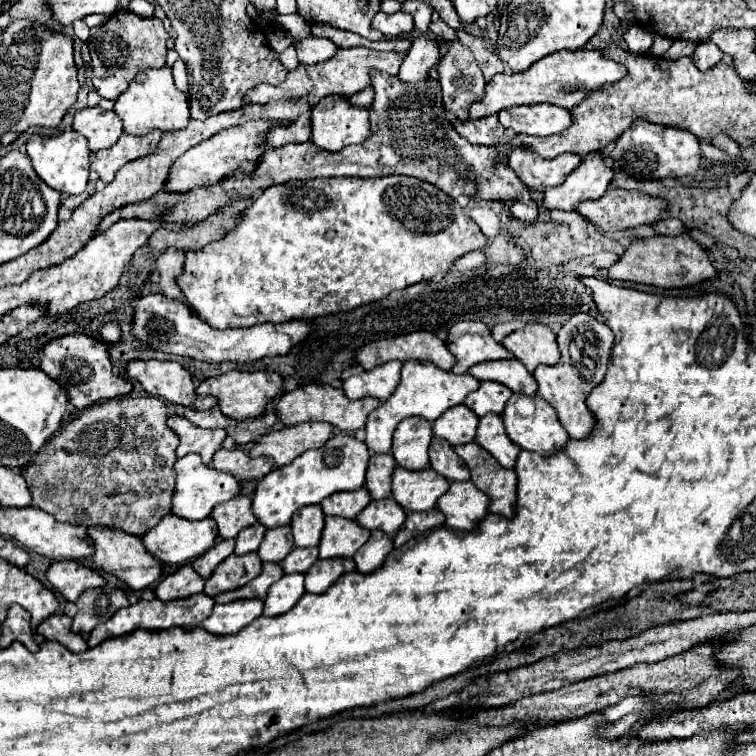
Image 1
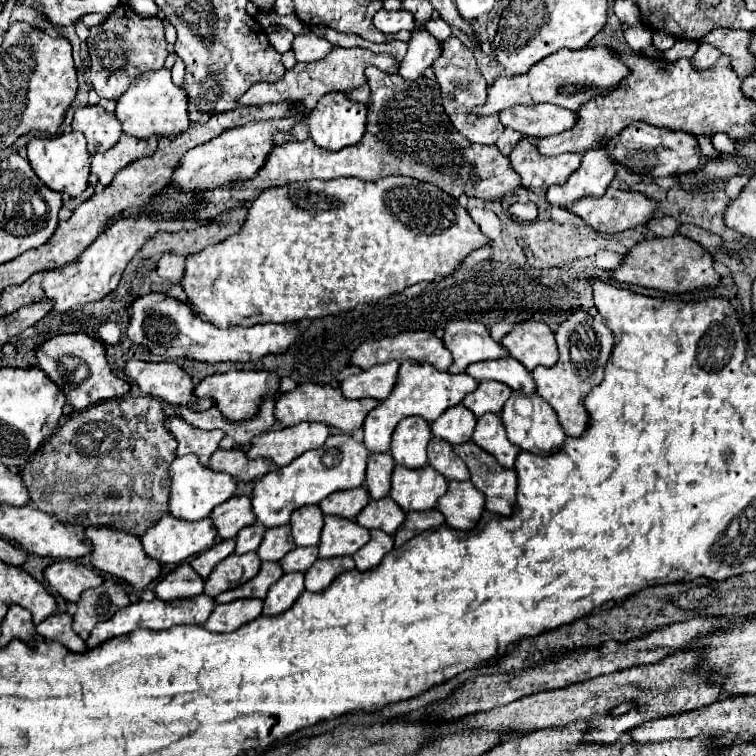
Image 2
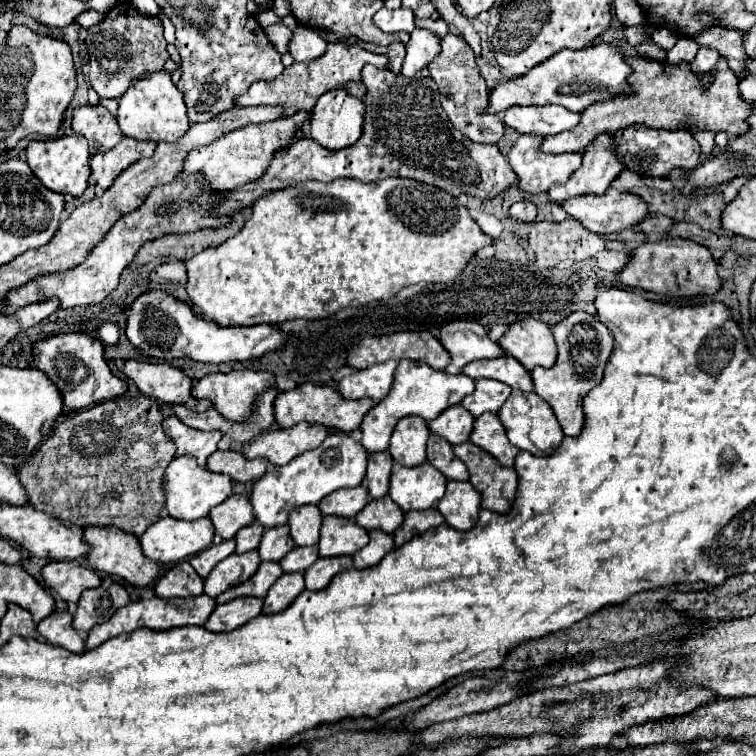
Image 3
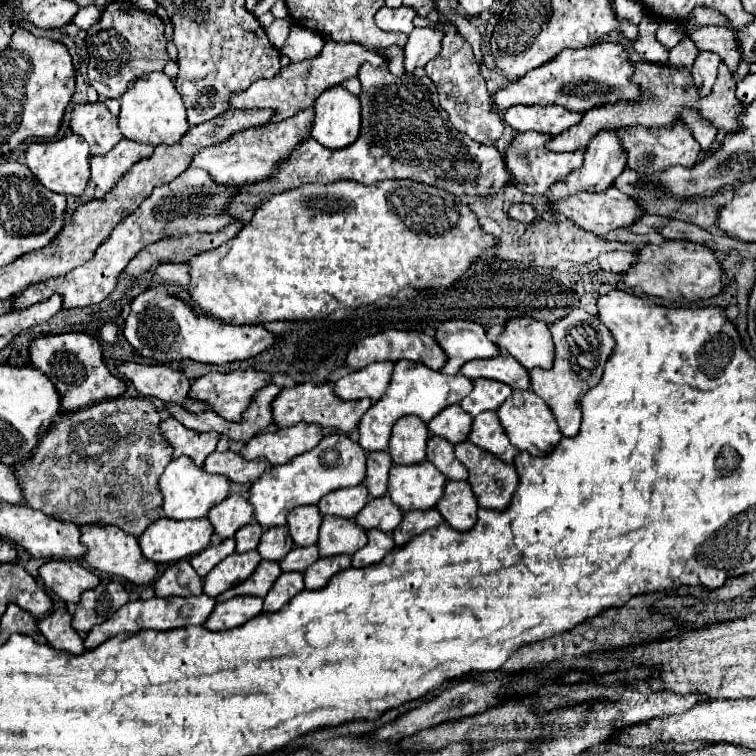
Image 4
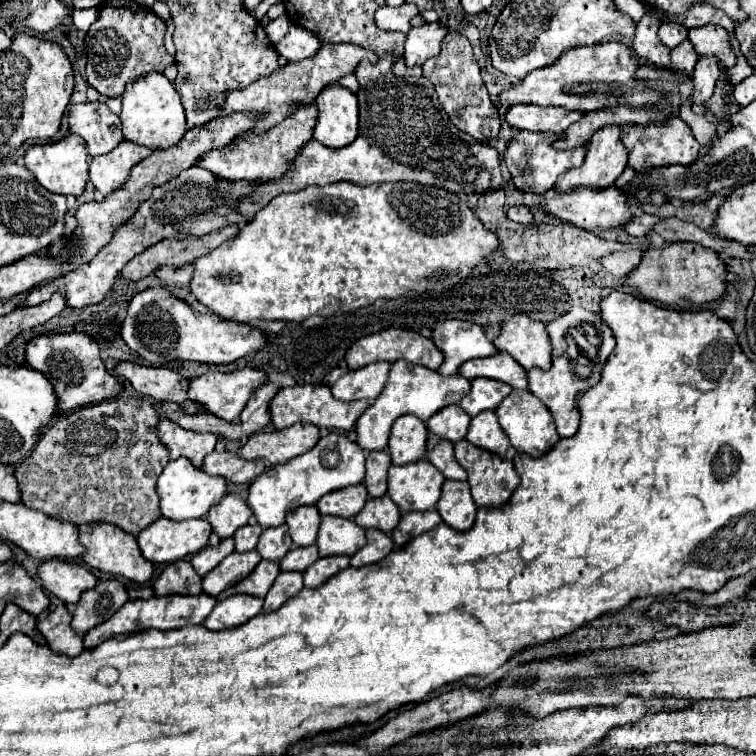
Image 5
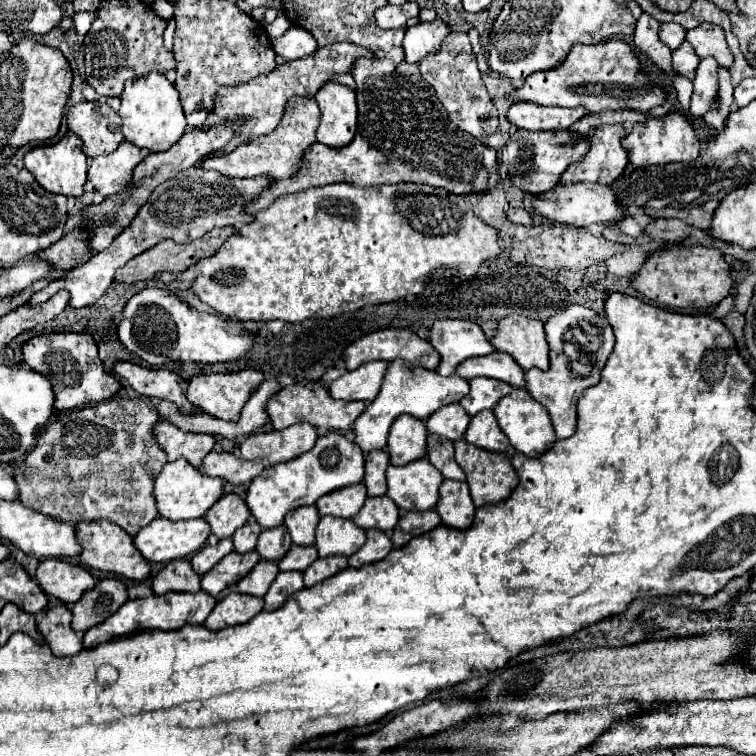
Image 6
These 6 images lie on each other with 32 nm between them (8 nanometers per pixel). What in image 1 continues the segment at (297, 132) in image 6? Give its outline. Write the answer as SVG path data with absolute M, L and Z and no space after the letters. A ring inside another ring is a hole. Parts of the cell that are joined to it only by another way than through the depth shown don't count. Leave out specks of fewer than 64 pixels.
M248 122L248 124L236 126L236 128L228 128L224 132L218 132L216 136L200 142L198 146L184 152L184 156L180 156L172 164L172 168L168 172L168 180L164 182L164 190L166 192L186 192L194 186L216 184L238 168L244 172L252 172L252 168L256 166L258 158L264 152L260 148L260 144L262 144L268 128L270 128L268 122Z

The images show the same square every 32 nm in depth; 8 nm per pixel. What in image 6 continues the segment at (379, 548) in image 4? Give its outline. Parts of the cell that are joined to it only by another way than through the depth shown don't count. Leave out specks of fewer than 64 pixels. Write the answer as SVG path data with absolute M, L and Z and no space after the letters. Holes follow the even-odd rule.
M372 528L372 530L366 530L366 534L368 534L366 544L350 558L352 568L360 568L364 564L378 562L392 550L392 540L384 532Z

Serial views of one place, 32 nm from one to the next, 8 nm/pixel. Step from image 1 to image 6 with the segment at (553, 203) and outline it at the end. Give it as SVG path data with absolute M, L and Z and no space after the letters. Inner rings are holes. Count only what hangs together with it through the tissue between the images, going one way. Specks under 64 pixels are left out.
M622 124L600 126L590 136L590 150L578 166L572 166L560 176L560 184L578 184L578 182L598 182L610 186L616 178L622 176L628 164L628 150L622 146L624 138Z

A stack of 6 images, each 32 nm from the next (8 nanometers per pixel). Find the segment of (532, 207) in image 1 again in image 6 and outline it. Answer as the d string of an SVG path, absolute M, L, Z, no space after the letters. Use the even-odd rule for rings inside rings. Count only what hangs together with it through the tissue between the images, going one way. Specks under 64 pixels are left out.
M510 208L508 210L508 220L516 222L516 224L524 224L524 226L532 224L532 216L526 208Z

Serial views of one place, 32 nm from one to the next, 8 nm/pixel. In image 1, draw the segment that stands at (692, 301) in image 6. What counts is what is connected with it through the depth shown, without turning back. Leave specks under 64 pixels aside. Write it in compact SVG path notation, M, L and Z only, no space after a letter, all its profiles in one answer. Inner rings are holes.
M688 234L682 236L650 236L650 238L636 238L626 248L622 258L614 262L606 274L616 280L628 280L628 282L640 282L640 284L652 284L660 288L684 288L698 284L702 280L714 278L716 270L706 254L706 250Z

